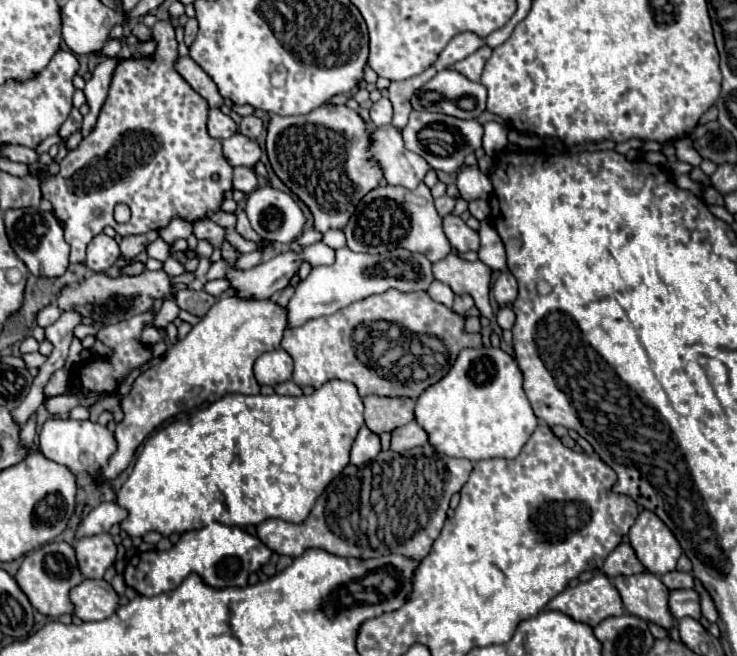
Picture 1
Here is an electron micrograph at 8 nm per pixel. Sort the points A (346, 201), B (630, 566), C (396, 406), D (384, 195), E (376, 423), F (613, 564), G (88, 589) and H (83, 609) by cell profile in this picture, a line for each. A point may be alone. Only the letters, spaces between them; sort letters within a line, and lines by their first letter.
A
B F
C E
D
G H

